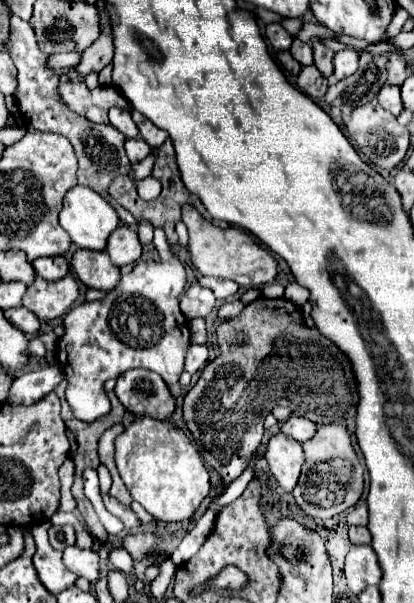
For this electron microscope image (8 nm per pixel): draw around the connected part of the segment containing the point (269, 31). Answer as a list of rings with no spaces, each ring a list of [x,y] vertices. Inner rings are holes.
[[[267,24],[265,28],[265,36],[269,40],[269,44],[273,46],[273,50],[289,50],[293,38],[291,34],[281,26],[281,24]]]

